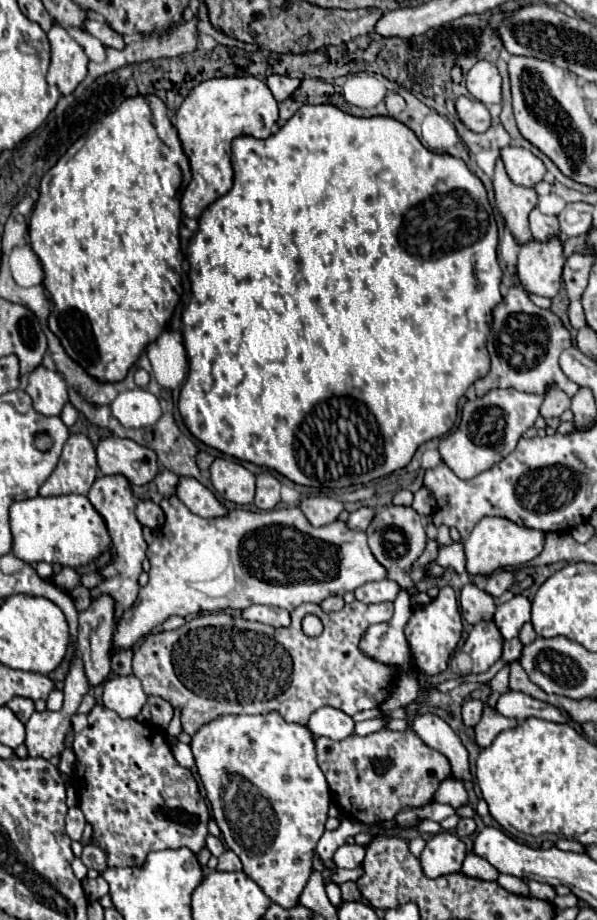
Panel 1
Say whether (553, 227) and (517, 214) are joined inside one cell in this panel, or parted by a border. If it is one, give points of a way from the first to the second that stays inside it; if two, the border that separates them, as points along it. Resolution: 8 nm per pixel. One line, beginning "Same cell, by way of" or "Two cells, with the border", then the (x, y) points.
Two cells, with the border (533, 239), (533, 234), (531, 234), (528, 217), (529, 214), (537, 207)

